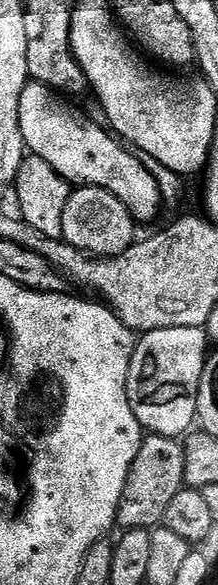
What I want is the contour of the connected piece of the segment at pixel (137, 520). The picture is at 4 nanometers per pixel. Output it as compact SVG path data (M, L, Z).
M153 433L144 437L121 492L117 522L123 530L151 530L162 523L165 508L169 508L173 496L177 496L177 492L185 486L183 447L184 443L177 438Z

